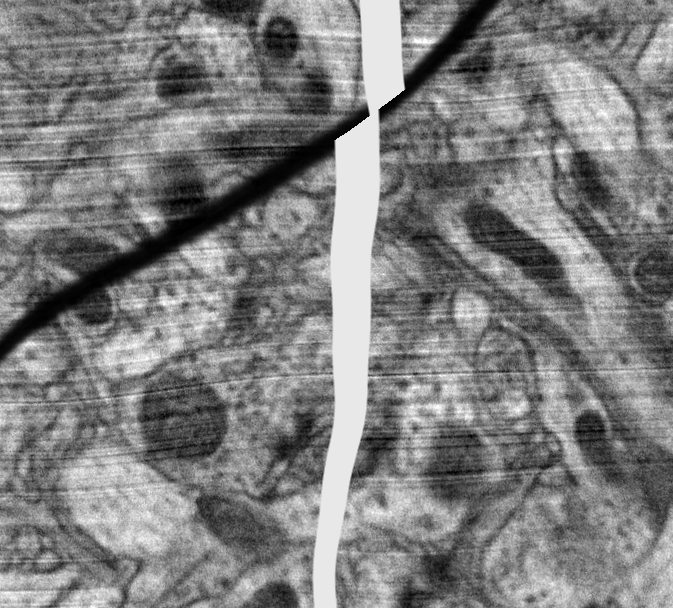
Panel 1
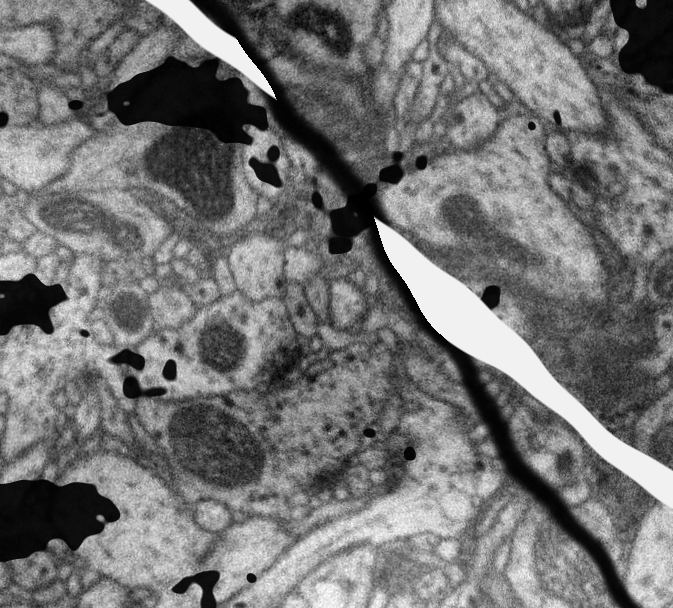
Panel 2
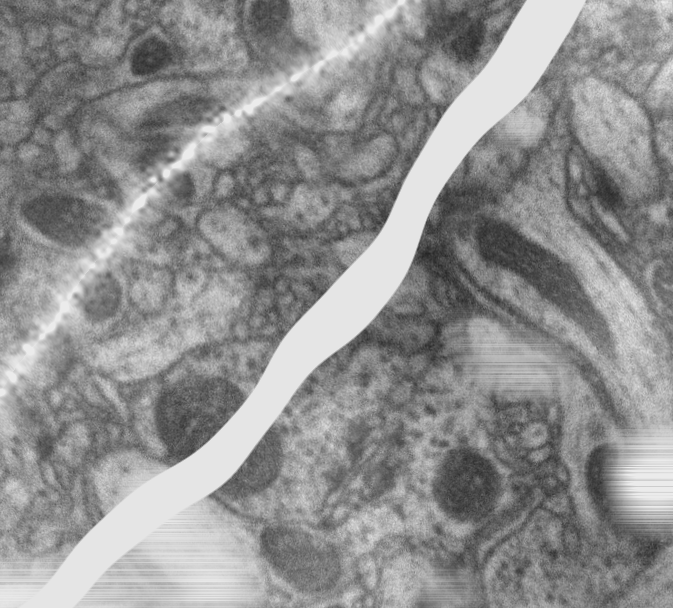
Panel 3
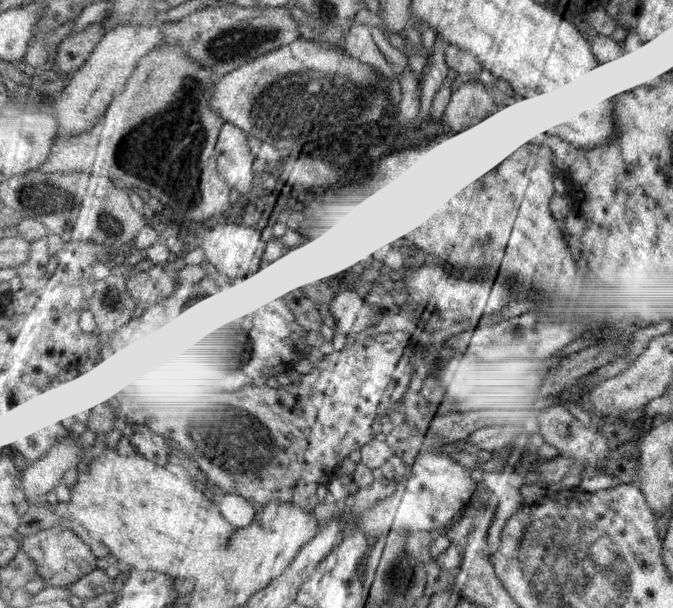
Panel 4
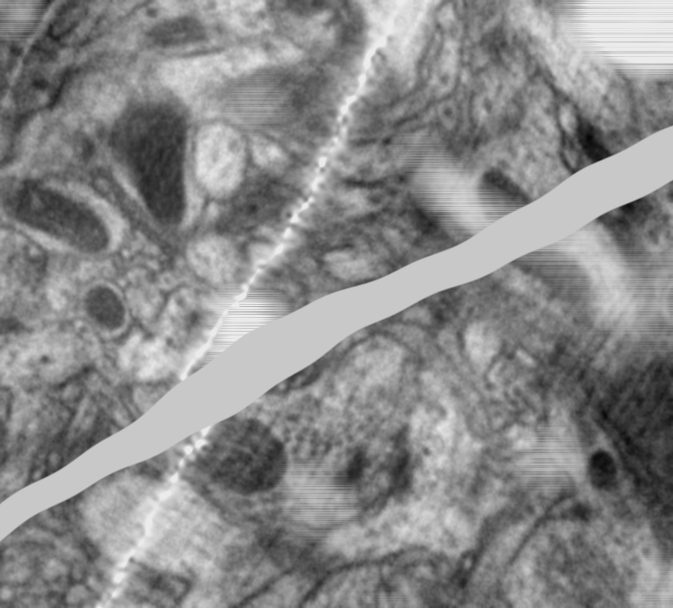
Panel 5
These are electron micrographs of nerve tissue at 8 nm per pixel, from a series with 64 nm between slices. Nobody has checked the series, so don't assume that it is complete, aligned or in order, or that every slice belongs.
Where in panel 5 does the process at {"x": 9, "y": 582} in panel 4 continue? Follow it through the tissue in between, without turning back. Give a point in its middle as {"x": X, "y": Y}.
{"x": 19, "y": 567}

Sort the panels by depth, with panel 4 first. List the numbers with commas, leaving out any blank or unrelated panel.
4, 2, 5, 1, 3

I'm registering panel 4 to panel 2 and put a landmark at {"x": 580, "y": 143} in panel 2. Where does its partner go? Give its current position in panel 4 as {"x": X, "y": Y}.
{"x": 589, "y": 169}

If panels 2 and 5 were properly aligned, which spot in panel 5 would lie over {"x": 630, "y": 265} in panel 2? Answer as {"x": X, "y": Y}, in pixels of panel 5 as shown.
{"x": 649, "y": 279}

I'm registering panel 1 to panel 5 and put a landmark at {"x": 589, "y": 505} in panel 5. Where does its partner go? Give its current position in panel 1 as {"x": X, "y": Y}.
{"x": 578, "y": 467}

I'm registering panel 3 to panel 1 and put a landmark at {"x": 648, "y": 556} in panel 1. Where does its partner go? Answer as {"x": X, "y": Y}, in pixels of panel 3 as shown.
{"x": 635, "y": 589}

